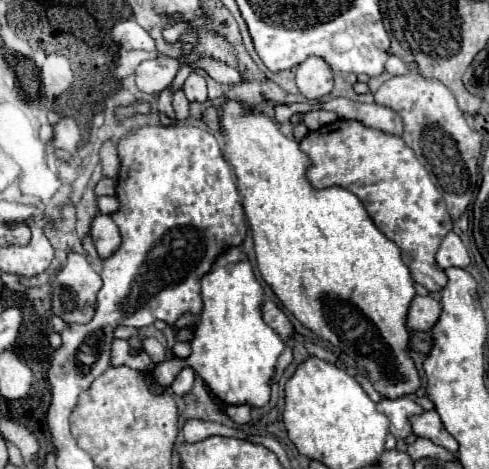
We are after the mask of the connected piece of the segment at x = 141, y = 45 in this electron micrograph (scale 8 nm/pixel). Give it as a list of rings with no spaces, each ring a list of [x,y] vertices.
[[[121,20],[113,26],[113,40],[125,50],[155,50],[153,38],[135,22],[135,20]]]

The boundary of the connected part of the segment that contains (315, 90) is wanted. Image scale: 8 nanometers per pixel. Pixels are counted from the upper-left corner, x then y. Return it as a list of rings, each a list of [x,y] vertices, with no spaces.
[[[309,58],[297,68],[297,88],[307,100],[321,100],[333,90],[333,72],[321,58]]]

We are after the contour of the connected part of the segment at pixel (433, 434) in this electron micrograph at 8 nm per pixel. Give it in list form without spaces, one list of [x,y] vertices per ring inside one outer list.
[[[423,412],[423,414],[417,414],[417,416],[411,416],[409,418],[409,424],[411,424],[411,430],[415,436],[419,438],[427,438],[431,440],[433,444],[437,446],[443,446],[447,448],[449,452],[457,452],[457,442],[453,440],[453,436],[449,436],[449,432],[443,428],[437,412]]]

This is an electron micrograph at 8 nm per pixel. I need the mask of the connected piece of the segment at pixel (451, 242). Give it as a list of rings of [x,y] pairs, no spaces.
[[[449,232],[443,238],[443,242],[441,242],[439,250],[437,250],[437,264],[443,270],[447,270],[447,268],[453,268],[453,266],[455,268],[467,268],[469,262],[471,262],[469,254],[467,254],[461,238],[455,232]]]

